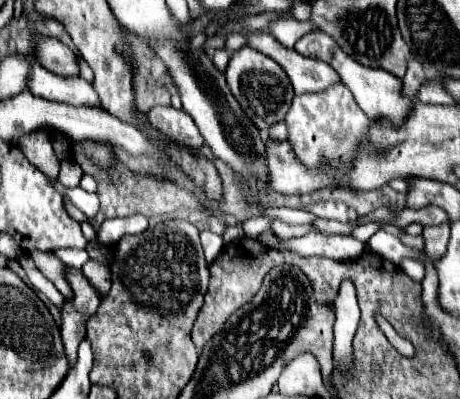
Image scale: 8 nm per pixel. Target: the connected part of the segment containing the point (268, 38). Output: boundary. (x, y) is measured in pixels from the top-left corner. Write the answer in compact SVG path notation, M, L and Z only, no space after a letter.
M252 33L248 35L250 47L270 55L290 77L294 93L302 95L302 93L318 93L328 89L330 85L340 83L338 73L334 73L334 69L320 59L314 57L304 57L300 53L296 53L294 49L286 49L282 43L278 43L270 33Z

